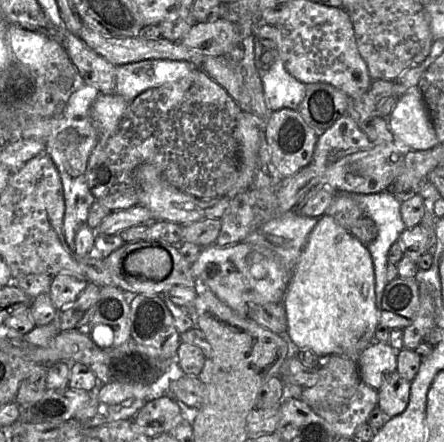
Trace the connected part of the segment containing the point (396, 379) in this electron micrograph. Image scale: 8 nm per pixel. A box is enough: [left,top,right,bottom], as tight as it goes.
[378,370,411,418]

